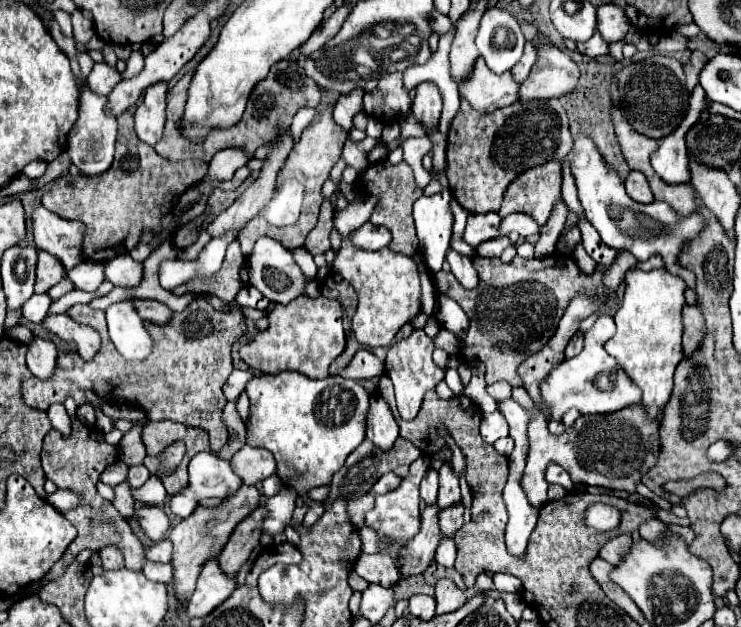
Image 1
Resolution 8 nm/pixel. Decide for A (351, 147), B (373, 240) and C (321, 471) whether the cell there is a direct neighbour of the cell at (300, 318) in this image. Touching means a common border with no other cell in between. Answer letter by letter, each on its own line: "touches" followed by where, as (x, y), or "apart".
A: apart
B: apart
C: touches (293, 371)

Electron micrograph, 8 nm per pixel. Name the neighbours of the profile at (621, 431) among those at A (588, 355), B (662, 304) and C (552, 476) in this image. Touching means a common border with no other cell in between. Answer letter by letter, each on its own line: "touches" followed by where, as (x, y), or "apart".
A: touches (609, 412)
B: touches (646, 413)
C: touches (561, 467)

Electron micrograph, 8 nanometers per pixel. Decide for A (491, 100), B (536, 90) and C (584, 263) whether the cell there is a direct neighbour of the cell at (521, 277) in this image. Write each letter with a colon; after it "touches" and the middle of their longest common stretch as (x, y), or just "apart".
A: apart
B: apart
C: touches (581, 269)

